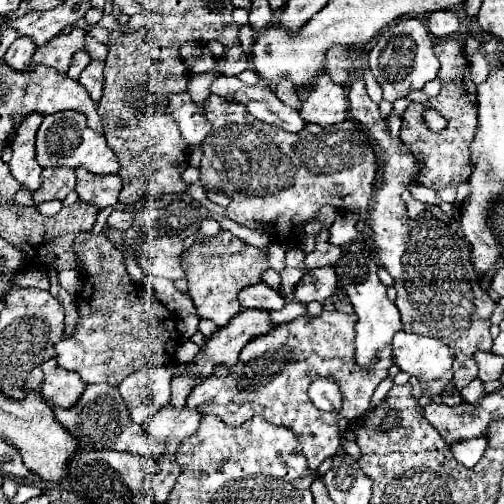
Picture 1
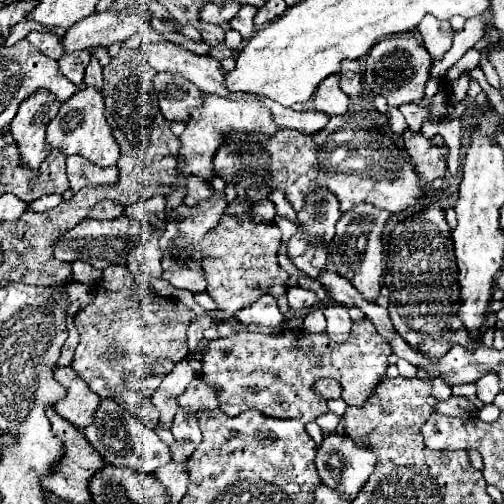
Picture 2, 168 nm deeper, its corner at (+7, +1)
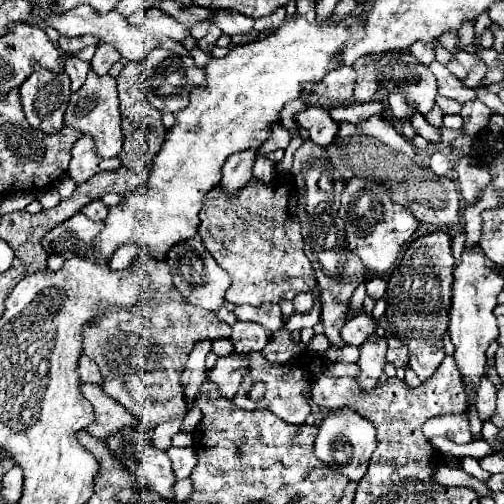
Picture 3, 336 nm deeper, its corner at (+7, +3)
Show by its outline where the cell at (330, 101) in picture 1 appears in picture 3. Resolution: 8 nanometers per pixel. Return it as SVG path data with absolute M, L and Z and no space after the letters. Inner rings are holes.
M332 71L324 75L324 81L314 85L314 93L320 97L328 97L332 101L344 101L352 97L356 83L356 71Z

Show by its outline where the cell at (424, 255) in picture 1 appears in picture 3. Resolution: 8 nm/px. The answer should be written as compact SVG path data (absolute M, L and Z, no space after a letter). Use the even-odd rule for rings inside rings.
M444 231L418 237L406 247L402 259L390 275L386 295L386 319L394 337L402 339L410 351L410 369L416 371L420 381L428 381L444 359L442 337L448 329L450 293L452 293L454 257L450 249L450 235Z

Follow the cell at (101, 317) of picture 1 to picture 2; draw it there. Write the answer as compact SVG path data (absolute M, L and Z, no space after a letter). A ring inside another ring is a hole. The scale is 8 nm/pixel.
M122 265L106 267L102 273L104 277L96 287L92 303L74 317L80 343L70 367L96 395L114 399L130 415L148 421L148 427L154 429L158 423L158 409L152 405L150 397L172 371L174 363L188 355L186 329L194 313L180 301L136 285L132 273Z

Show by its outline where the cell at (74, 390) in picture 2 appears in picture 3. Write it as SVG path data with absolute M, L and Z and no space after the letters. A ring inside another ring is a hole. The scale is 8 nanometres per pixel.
M84 383L80 389L84 397L92 403L94 413L96 413L96 423L88 427L90 435L104 441L108 435L116 435L118 431L128 429L128 427L138 427L144 431L152 431L156 427L156 425L144 425L144 421L138 421L136 417L132 417L118 401L108 397L102 387Z

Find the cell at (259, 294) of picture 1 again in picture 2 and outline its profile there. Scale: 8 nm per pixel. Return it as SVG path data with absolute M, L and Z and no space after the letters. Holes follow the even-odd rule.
M260 295L256 303L240 309L234 317L244 325L266 325L266 327L276 327L286 319L280 313L276 299L272 295Z

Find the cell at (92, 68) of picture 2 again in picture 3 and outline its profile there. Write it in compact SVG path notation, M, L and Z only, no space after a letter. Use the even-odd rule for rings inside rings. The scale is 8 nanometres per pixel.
M100 43L98 49L96 49L96 55L92 59L92 69L98 73L98 75L106 75L110 71L110 67L120 59L120 53L114 45L104 45Z

